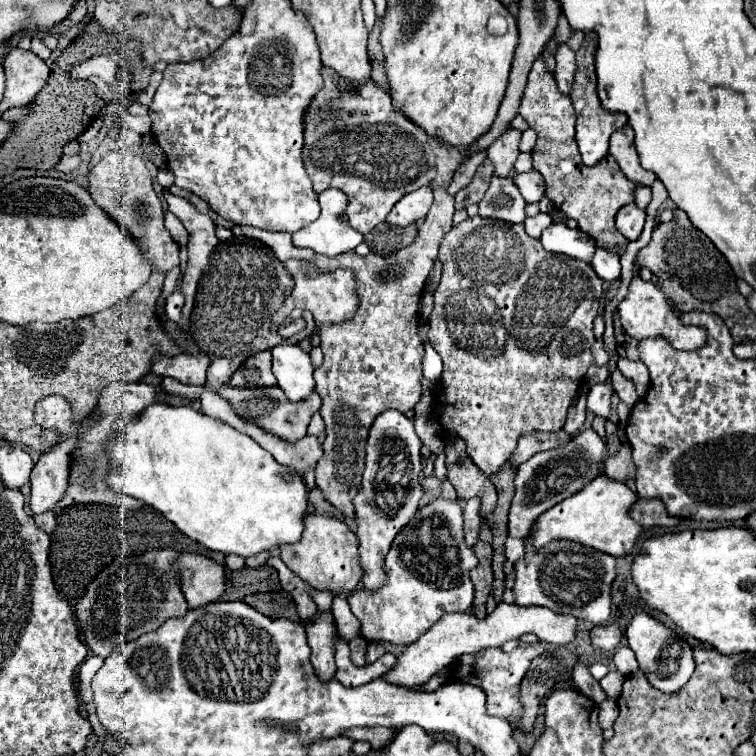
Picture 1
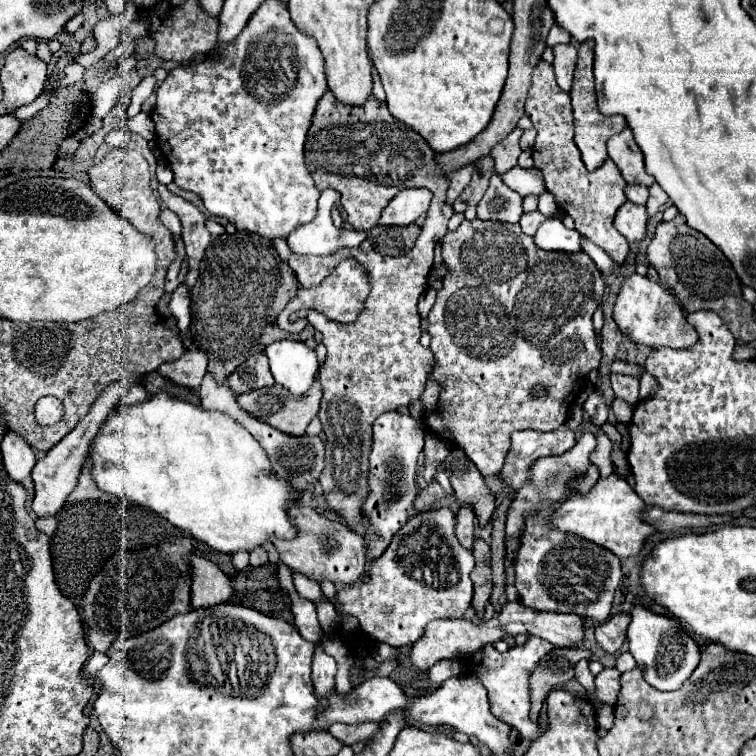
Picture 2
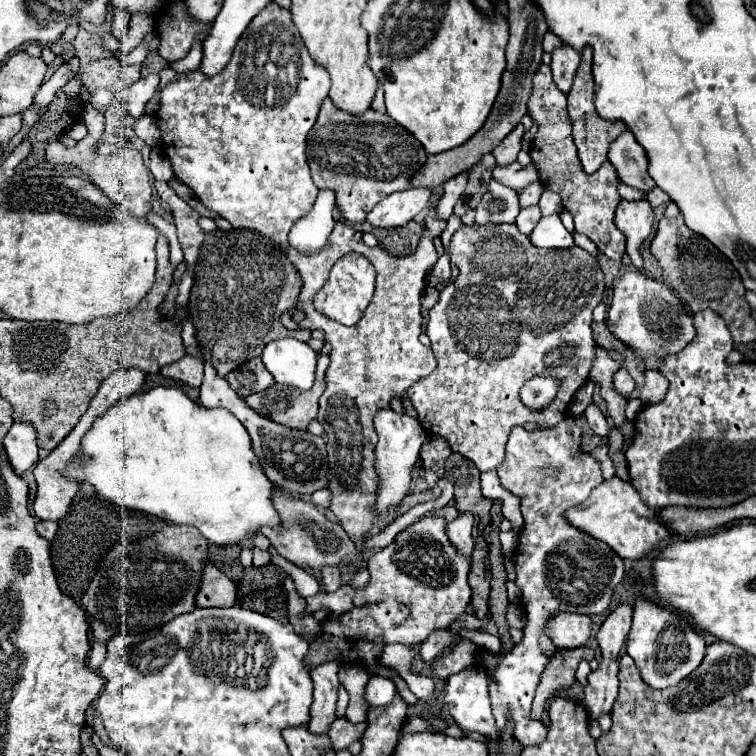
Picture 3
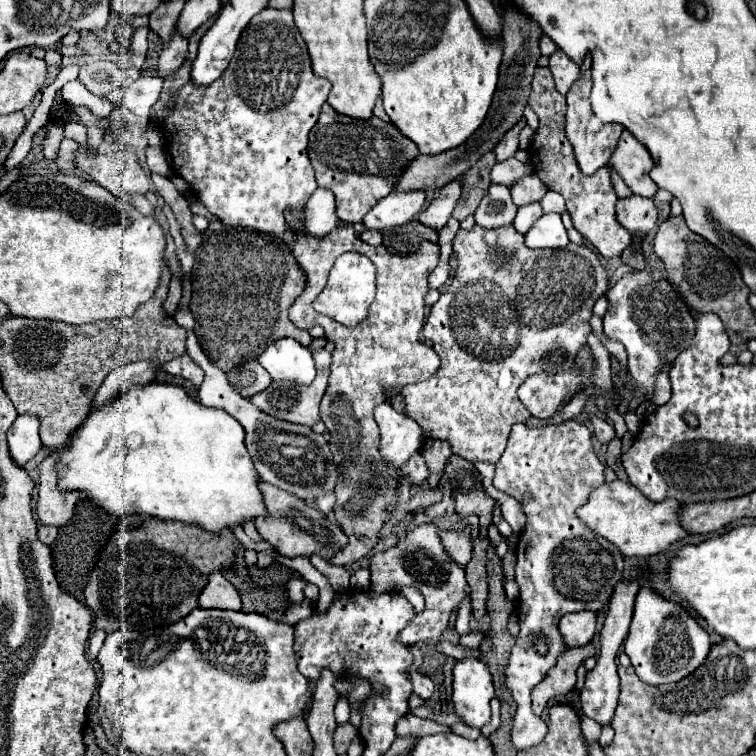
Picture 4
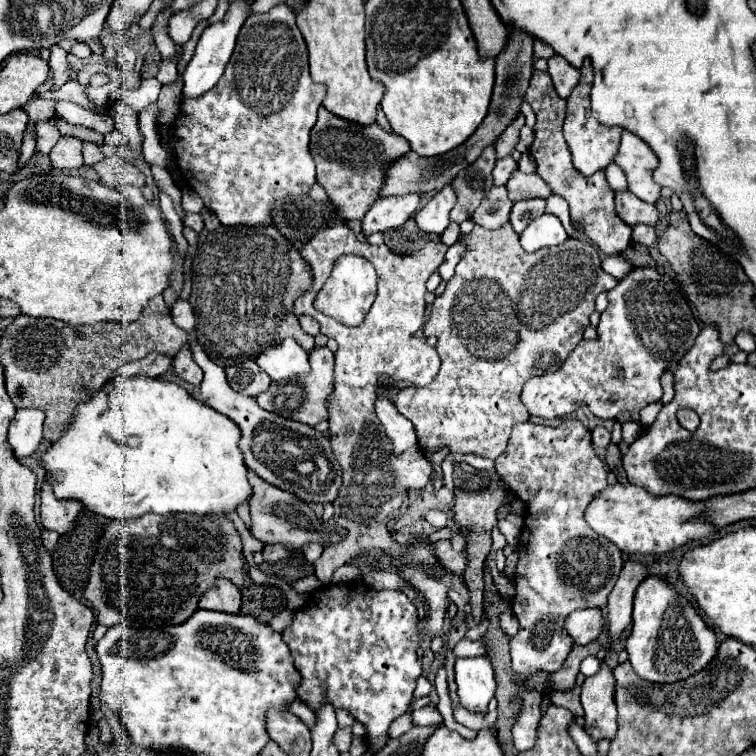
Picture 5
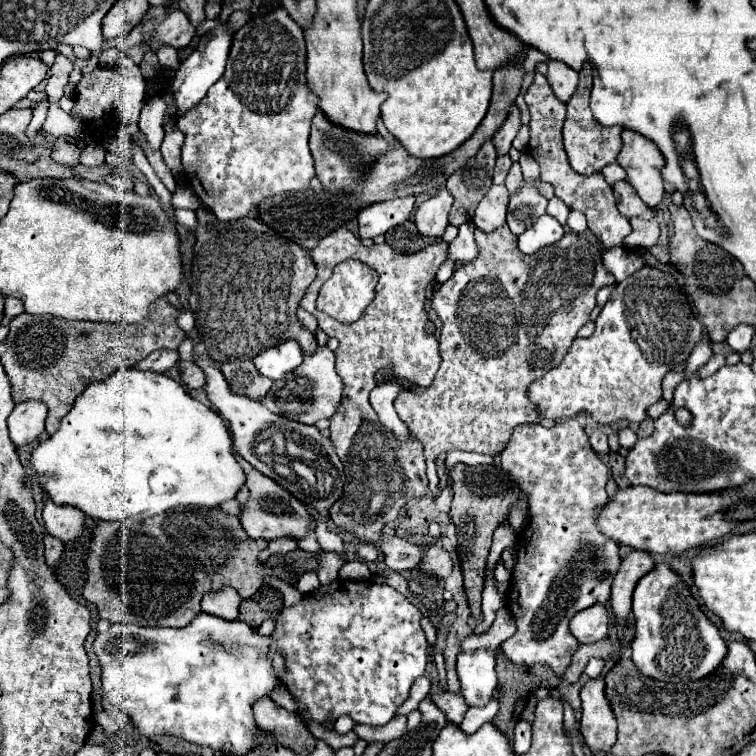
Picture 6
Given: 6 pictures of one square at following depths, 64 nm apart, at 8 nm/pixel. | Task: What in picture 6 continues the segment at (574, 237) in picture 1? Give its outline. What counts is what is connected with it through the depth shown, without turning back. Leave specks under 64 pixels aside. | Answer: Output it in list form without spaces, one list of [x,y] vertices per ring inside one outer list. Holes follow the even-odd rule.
[[[544,214],[536,220],[534,226],[530,226],[524,234],[518,236],[518,248],[524,254],[534,254],[542,246],[548,246],[548,244],[554,244],[556,240],[560,240],[562,234],[564,234],[564,228],[558,224],[558,220]]]

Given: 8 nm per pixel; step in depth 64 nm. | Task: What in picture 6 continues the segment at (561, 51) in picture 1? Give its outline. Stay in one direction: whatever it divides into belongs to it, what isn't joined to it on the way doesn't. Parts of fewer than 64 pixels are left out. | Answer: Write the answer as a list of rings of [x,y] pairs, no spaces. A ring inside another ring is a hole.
[[[548,62],[548,74],[546,74],[554,94],[558,100],[568,102],[578,86],[578,72],[568,68],[562,62]]]

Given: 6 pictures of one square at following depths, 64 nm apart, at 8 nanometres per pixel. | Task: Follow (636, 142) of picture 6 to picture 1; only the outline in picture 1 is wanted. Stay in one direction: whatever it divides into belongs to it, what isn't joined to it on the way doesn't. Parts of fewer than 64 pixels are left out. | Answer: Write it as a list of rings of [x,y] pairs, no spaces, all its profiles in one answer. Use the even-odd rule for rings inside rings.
[[[622,128],[620,132],[614,132],[610,136],[610,148],[608,152],[614,156],[618,166],[622,168],[624,176],[636,184],[642,186],[652,186],[656,176],[640,166],[638,152],[634,148],[634,132],[632,128]]]

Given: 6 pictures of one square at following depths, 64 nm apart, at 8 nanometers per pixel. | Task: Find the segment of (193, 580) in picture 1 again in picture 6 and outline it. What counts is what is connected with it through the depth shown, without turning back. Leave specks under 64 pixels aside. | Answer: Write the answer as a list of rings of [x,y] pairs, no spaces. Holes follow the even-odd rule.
[[[224,588],[220,592],[210,592],[202,600],[202,612],[210,616],[220,616],[224,620],[236,620],[238,618],[238,606],[242,598],[232,588]]]

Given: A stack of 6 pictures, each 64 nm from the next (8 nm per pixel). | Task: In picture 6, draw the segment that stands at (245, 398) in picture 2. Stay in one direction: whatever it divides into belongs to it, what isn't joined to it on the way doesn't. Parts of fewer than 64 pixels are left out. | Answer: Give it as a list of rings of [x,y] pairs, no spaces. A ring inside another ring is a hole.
[[[318,346],[314,354],[304,356],[304,362],[298,370],[284,376],[284,380],[276,380],[272,384],[270,394],[262,400],[268,410],[280,414],[288,420],[296,420],[302,424],[316,424],[320,418],[330,418],[342,400],[344,384],[334,370],[334,352],[328,346]]]

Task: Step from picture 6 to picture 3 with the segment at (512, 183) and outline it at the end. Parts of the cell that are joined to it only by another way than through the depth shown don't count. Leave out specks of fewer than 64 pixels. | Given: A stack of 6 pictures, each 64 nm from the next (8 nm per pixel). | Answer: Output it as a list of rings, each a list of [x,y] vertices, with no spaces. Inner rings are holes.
[[[534,182],[534,184],[526,186],[524,190],[518,190],[520,206],[522,206],[522,208],[526,208],[526,206],[536,206],[538,200],[540,200],[540,194],[542,194],[542,184],[540,184],[540,182]]]

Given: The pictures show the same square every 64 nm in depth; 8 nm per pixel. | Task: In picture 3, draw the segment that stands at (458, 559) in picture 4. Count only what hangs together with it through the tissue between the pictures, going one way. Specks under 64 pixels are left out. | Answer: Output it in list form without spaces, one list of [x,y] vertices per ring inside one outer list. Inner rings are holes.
[[[460,514],[456,520],[452,520],[448,524],[448,540],[464,556],[470,556],[472,550],[474,550],[472,526],[474,526],[472,514]]]

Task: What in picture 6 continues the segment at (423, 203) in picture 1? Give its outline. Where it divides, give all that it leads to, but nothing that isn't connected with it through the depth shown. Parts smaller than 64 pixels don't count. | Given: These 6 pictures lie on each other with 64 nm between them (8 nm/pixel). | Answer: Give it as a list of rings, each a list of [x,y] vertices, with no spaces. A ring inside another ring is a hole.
[[[414,196],[392,198],[388,202],[376,202],[358,214],[360,238],[376,238],[390,228],[404,224],[414,210]]]

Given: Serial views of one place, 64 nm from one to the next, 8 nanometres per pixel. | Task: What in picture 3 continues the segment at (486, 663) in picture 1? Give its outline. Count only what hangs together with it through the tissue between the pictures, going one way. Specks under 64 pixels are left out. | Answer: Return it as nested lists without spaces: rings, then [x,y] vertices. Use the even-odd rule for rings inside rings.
[[[564,418],[558,426],[538,428],[538,430],[526,430],[524,426],[514,426],[510,432],[510,440],[506,444],[506,458],[500,464],[500,468],[496,468],[500,484],[508,492],[518,496],[522,504],[524,528],[520,532],[518,548],[516,548],[516,584],[522,590],[522,606],[528,614],[528,622],[522,630],[524,632],[522,640],[512,648],[512,652],[502,656],[498,670],[490,678],[490,700],[496,718],[496,728],[502,730],[506,726],[506,718],[510,716],[514,720],[514,738],[524,748],[544,742],[548,732],[548,728],[540,720],[530,718],[530,706],[532,706],[536,686],[540,682],[540,674],[544,672],[546,664],[558,650],[550,640],[550,636],[546,634],[546,622],[554,618],[558,612],[582,612],[582,614],[606,612],[614,588],[624,576],[622,558],[608,544],[574,528],[564,516],[568,508],[584,502],[588,494],[604,480],[598,460],[594,460],[588,452],[584,452],[582,440],[584,440],[584,430],[576,424],[574,418]]]

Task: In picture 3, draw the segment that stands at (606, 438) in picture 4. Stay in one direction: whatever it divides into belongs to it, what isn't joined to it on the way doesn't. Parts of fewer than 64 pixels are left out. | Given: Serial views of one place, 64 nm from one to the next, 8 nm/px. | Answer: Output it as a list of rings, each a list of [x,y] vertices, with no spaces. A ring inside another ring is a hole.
[[[594,404],[586,408],[584,416],[586,416],[586,420],[588,420],[592,432],[594,432],[596,436],[600,436],[602,440],[606,440],[608,434],[610,434],[610,426],[608,426],[608,422],[606,422],[606,416],[604,416]]]

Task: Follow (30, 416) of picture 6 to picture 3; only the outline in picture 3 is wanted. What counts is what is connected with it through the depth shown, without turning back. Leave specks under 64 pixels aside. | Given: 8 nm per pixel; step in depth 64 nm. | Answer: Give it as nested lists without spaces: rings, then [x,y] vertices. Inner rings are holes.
[[[14,422],[6,434],[4,448],[12,468],[18,474],[24,474],[38,460],[36,430],[30,422]]]

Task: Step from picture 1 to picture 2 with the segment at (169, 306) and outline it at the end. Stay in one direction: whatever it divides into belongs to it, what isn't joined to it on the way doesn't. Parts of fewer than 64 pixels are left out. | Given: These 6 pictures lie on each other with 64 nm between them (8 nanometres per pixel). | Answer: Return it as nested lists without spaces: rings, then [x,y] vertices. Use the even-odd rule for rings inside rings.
[[[180,284],[170,300],[170,310],[174,314],[174,318],[178,320],[178,328],[182,332],[190,330],[190,292],[186,284]]]

